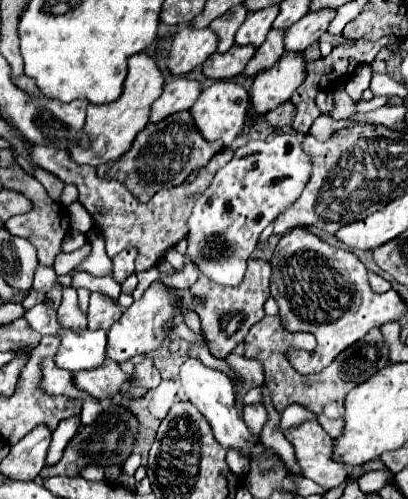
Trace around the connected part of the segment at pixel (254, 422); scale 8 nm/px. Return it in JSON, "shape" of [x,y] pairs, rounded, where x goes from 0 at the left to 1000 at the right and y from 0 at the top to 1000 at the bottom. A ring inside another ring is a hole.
{"shape":[[[623,808],[623,812],[603,812],[598,816],[598,844],[608,848],[613,864],[627,872],[642,864],[642,852],[652,848],[652,820],[647,812],[637,808]]]}

